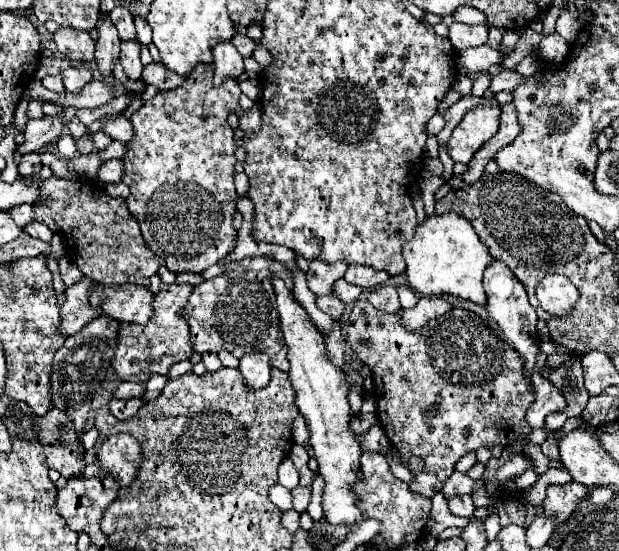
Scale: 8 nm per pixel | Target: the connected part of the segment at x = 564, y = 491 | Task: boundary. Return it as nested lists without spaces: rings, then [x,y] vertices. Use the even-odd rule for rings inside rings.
[[[574,481],[564,485],[550,485],[548,495],[542,503],[542,515],[554,517],[556,525],[562,525],[586,495],[588,495],[588,489]]]

